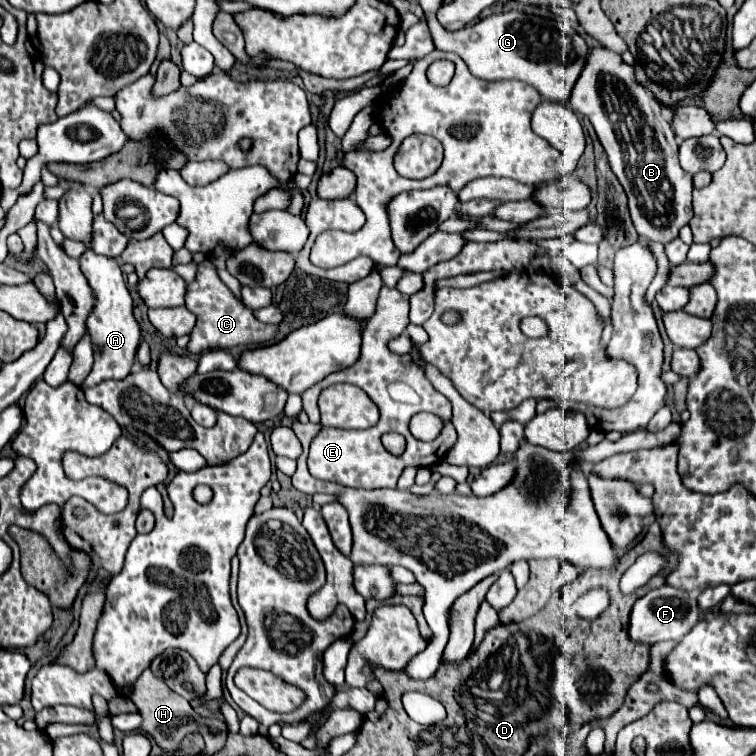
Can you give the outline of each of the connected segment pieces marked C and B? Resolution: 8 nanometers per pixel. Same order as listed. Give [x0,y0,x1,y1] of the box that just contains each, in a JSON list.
[[186,261,276,355],[570,47,692,243]]

